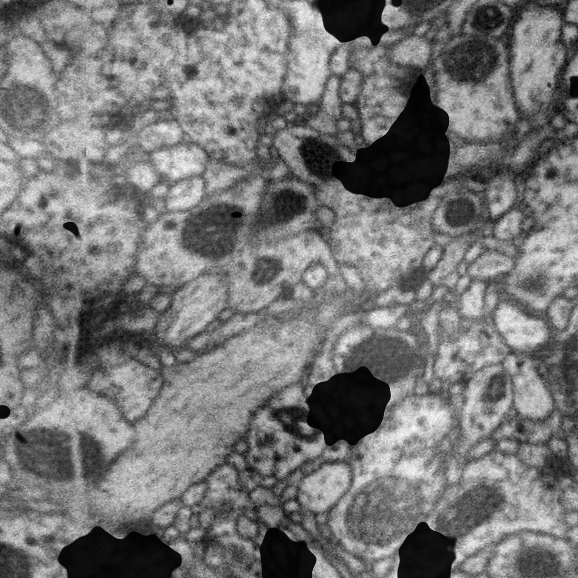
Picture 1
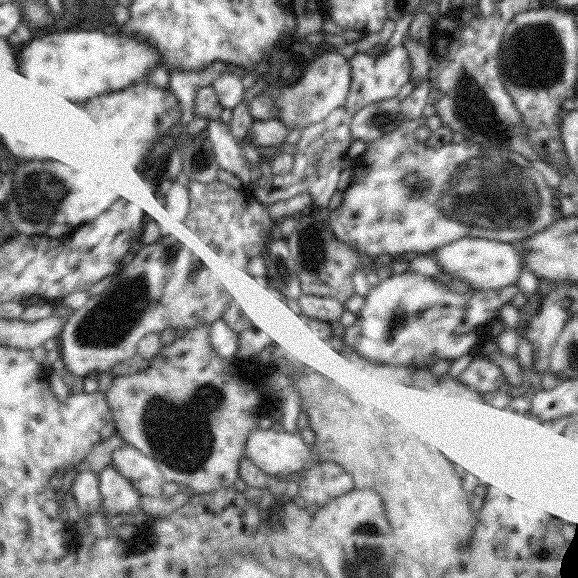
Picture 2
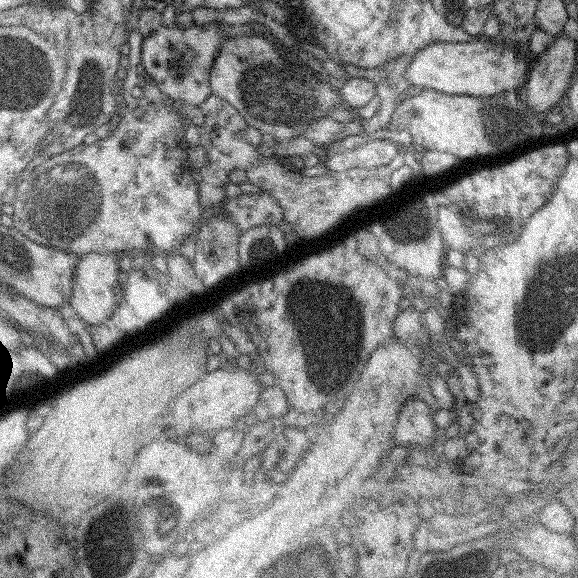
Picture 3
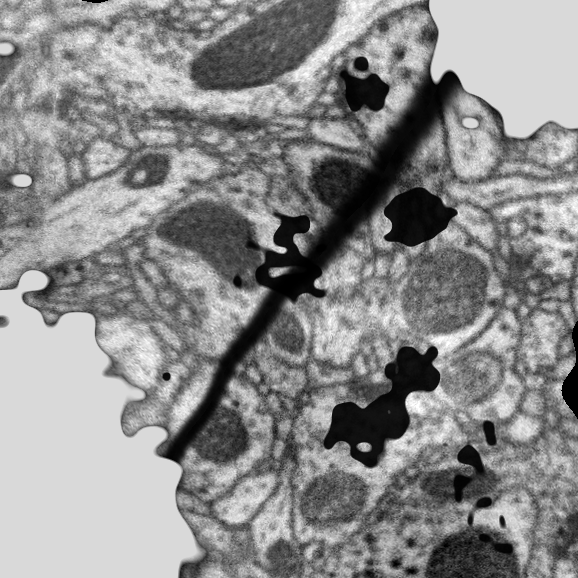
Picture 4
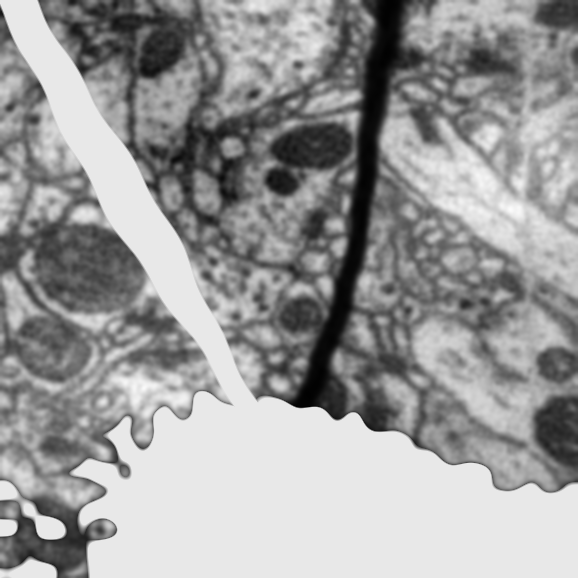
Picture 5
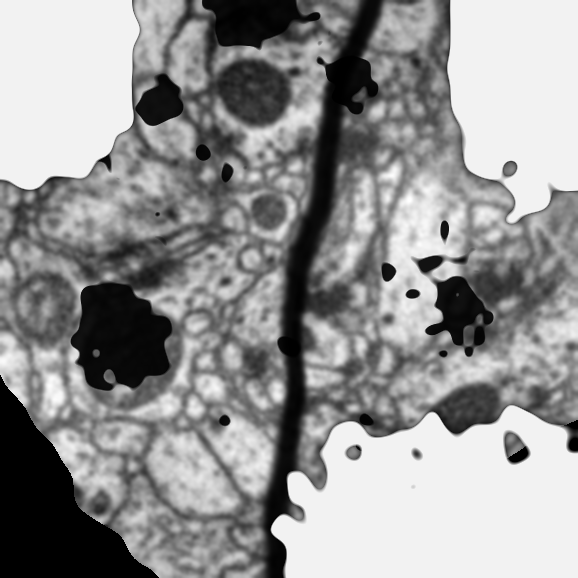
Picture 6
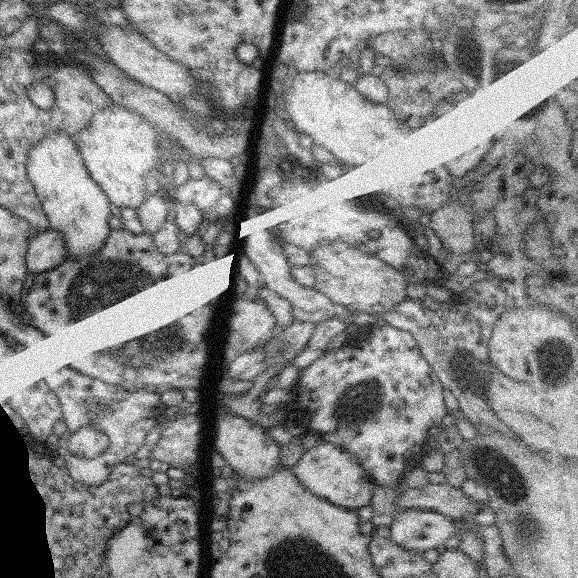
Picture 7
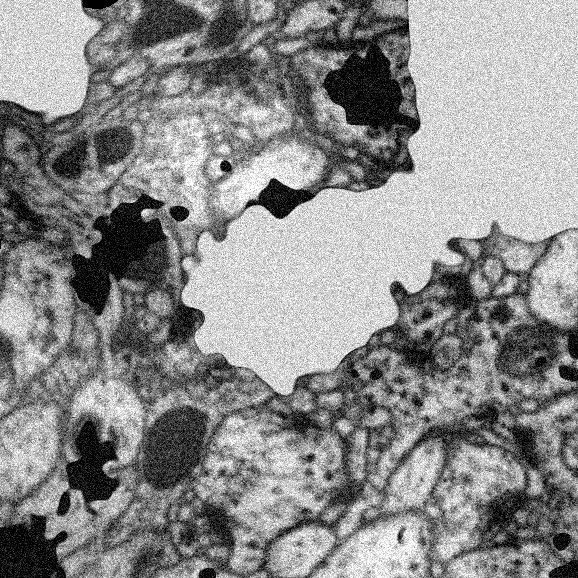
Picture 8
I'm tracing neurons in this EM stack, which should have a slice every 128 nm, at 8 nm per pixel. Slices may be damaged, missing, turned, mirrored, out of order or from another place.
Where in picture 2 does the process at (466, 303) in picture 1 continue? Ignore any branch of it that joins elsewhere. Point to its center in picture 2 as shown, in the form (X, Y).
(272, 131)

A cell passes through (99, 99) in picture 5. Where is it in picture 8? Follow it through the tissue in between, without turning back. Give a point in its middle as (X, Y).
(561, 283)

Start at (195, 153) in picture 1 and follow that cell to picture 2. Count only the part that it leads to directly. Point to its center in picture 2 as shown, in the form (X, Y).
(118, 496)

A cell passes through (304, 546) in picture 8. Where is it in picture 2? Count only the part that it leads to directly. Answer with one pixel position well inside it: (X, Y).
(488, 262)

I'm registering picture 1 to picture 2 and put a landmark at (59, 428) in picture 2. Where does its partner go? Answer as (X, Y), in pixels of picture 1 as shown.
(224, 118)

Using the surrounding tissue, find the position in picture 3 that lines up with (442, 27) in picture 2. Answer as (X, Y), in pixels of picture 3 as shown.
(109, 30)

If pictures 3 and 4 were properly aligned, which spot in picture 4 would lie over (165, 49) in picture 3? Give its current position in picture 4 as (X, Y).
(488, 396)

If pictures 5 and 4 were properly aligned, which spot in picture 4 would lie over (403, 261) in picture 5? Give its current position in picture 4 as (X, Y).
(176, 288)

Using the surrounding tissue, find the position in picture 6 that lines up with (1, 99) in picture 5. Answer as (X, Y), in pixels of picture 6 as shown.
(166, 545)

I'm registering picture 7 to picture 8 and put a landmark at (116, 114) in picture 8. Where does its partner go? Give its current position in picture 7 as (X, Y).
(458, 7)

